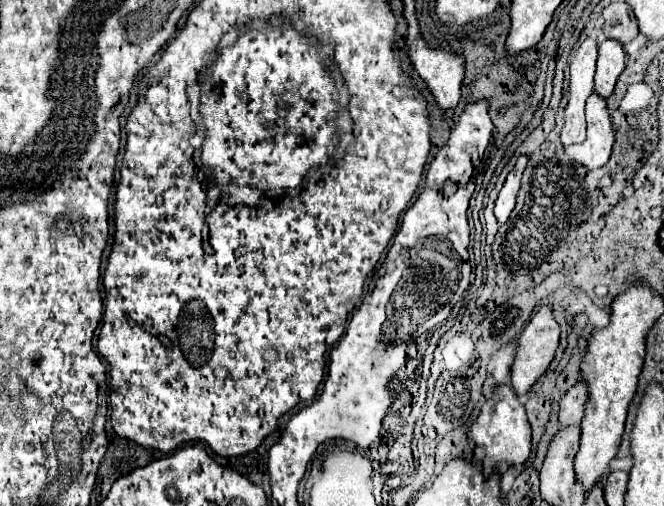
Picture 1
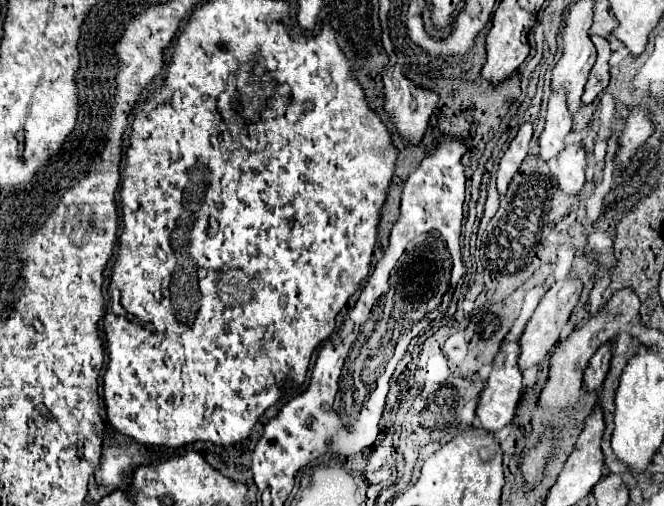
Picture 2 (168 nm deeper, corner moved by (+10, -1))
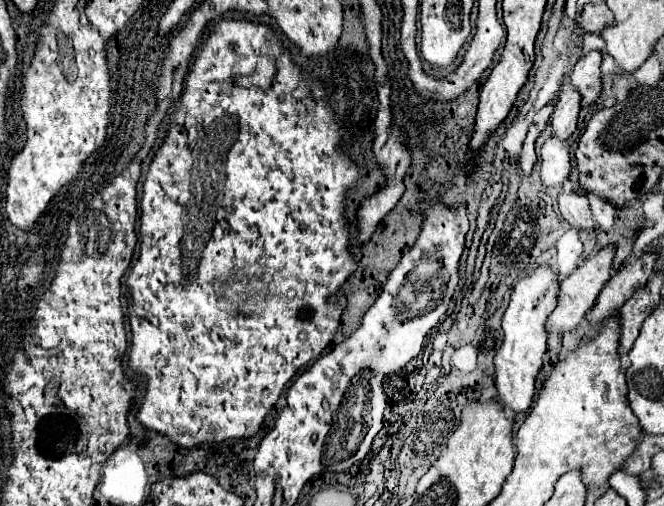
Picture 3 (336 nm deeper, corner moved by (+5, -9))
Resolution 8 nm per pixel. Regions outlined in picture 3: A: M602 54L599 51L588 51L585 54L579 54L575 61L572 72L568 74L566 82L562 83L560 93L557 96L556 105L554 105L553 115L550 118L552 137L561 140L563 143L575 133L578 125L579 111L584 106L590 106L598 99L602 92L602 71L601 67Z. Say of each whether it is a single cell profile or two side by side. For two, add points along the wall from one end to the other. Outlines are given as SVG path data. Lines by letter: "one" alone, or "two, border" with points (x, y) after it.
A: two, border (566, 81), (578, 92), (580, 96), (579, 103), (582, 106)

